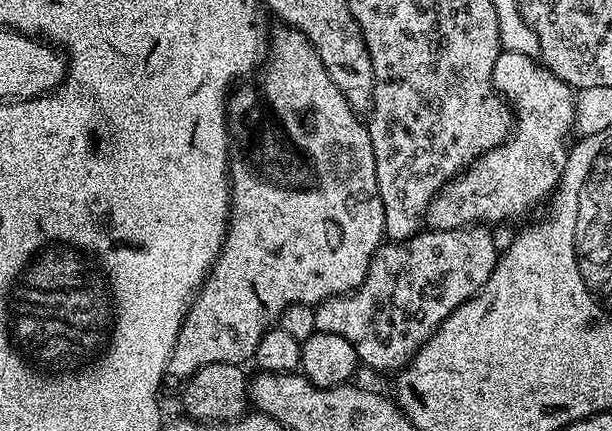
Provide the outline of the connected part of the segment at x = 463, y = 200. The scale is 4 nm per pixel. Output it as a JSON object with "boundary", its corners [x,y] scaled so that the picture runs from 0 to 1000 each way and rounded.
{"boundary":[[[824,114],[809,139],[806,202],[832,239],[842,276],[842,299],[817,339],[781,362],[703,464],[691,508],[699,531],[742,534],[752,524],[807,520],[806,515],[825,515],[830,506],[851,506],[856,497],[868,494],[884,466],[889,471],[917,425],[920,390],[933,346],[930,309],[938,309],[943,271],[943,230],[936,202],[913,186],[913,176],[907,176],[889,148],[881,148],[876,132]]]}

